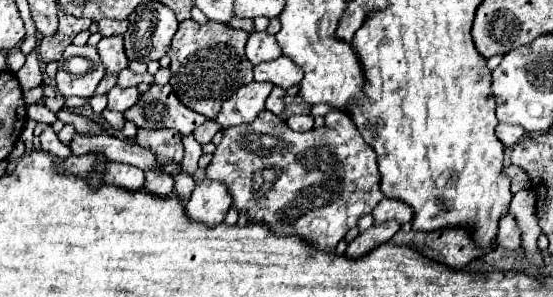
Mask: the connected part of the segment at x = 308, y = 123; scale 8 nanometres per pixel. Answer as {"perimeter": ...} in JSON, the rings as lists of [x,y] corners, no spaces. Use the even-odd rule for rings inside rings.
{"perimeter":[[[291,115],[287,119],[287,125],[293,131],[309,131],[309,129],[313,129],[313,117],[309,117],[309,115]]]}

